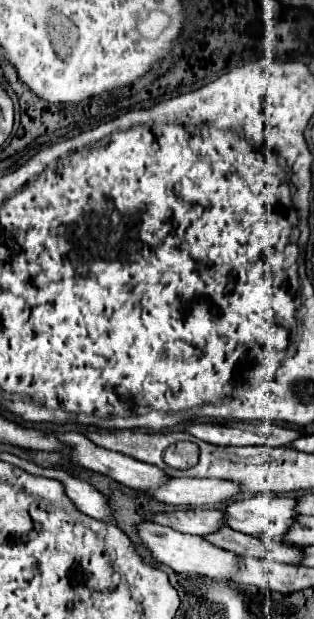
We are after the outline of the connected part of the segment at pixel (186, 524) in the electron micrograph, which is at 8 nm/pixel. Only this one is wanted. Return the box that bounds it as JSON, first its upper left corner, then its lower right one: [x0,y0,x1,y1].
[153,509,225,535]

